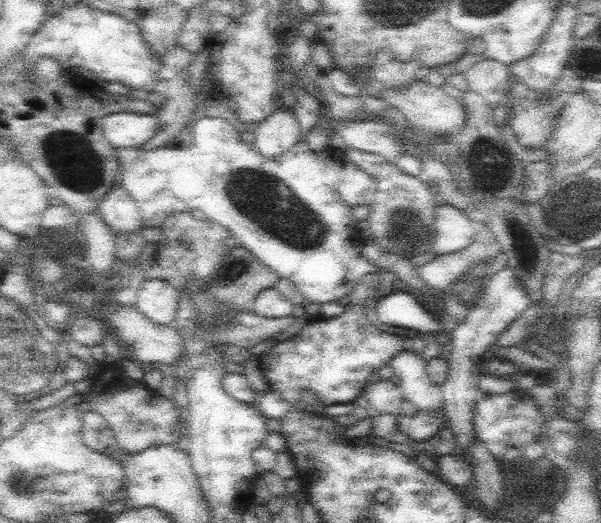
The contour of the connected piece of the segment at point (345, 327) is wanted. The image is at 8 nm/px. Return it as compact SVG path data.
M369 273L354 288L346 312L330 319L318 316L309 320L297 334L278 340L278 343L259 356L259 366L267 376L271 391L297 405L299 409L309 409L301 400L301 393L309 389L319 399L319 407L355 402L364 391L368 376L389 361L405 347L408 338L380 331L369 319L366 307L375 303L379 296L380 273Z

